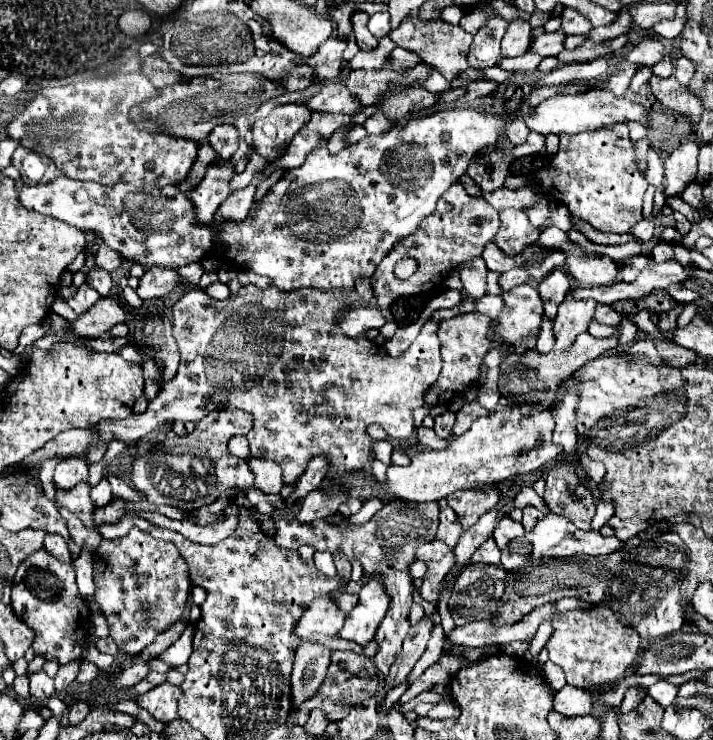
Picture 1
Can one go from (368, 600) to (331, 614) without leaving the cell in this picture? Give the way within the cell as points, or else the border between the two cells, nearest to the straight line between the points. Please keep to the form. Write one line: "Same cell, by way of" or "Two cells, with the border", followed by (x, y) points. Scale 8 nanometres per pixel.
Two cells, with the border (348, 614), (340, 636), (343, 639), (355, 641), (358, 644), (367, 644), (370, 640), (373, 640)

